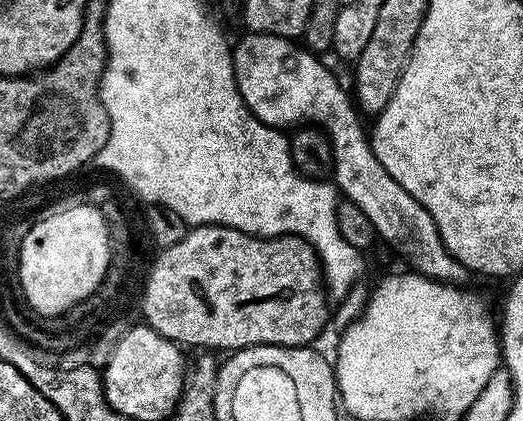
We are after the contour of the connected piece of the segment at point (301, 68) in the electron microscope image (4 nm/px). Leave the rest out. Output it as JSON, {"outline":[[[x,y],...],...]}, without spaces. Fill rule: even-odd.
{"outline":[[[247,31],[245,35],[246,37],[239,44],[235,43],[232,48],[234,77],[236,86],[240,90],[240,98],[244,98],[252,115],[260,118],[260,122],[279,130],[286,130],[291,126],[321,128],[326,133],[326,137],[330,139],[330,145],[334,151],[333,183],[345,199],[356,202],[356,206],[364,210],[365,216],[372,222],[377,239],[381,243],[383,240],[406,263],[403,265],[417,272],[419,276],[441,280],[444,284],[465,285],[468,269],[455,256],[451,256],[450,251],[444,246],[440,238],[440,230],[432,214],[428,214],[425,206],[416,198],[412,198],[412,194],[408,194],[408,190],[404,190],[404,186],[400,186],[400,182],[396,182],[396,178],[392,178],[388,170],[384,170],[380,158],[376,158],[371,141],[368,139],[367,129],[365,132],[361,122],[358,121],[360,114],[351,93],[347,89],[346,92],[342,89],[341,82],[330,73],[329,66],[322,61],[325,59],[311,52],[297,39],[288,36],[252,31]]]}

